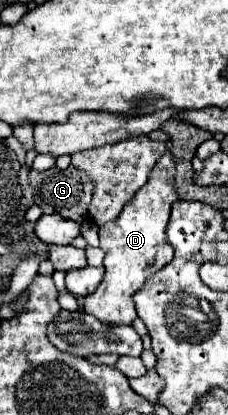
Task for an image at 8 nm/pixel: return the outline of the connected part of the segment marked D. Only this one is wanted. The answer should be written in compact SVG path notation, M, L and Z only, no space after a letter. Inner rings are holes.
M166 150L166 154L152 168L152 172L148 176L148 182L124 206L120 216L116 220L112 220L112 224L100 228L100 248L106 252L106 258L104 258L106 274L104 274L104 280L100 282L100 286L94 290L94 294L88 294L84 298L84 312L96 316L106 326L120 326L120 324L130 326L136 320L136 308L134 308L132 296L136 294L136 290L142 288L142 284L154 272L164 268L164 264L168 264L172 260L172 256L174 256L174 250L166 240L166 224L168 224L168 218L170 218L170 206L178 200L176 188L174 188L174 172L176 170L174 170L174 162L172 162L172 154L170 154L170 150ZM148 260L156 260L156 264L148 266Z

